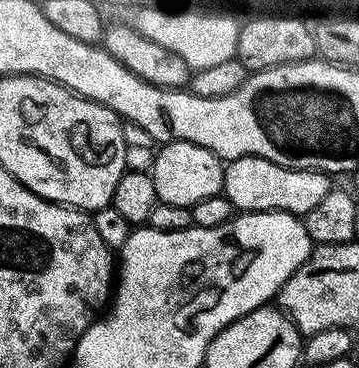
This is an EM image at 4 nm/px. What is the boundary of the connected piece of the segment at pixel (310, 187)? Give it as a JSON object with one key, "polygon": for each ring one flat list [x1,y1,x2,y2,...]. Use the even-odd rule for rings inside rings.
{"polygon":[[246,155,240,159,230,160,223,169,222,194,227,196,232,208,239,213,284,211,302,217,323,200,325,193,332,190,332,180,324,172,289,169,265,157]]}

